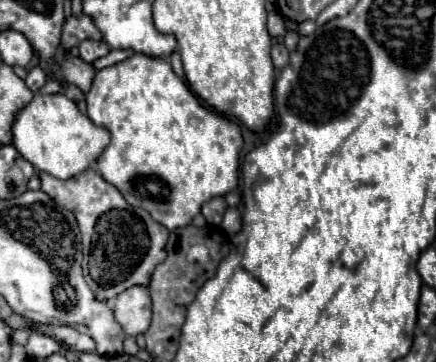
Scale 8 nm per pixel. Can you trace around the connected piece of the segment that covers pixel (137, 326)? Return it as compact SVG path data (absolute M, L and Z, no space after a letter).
M129 287L117 295L113 311L129 337L145 333L151 323L151 297L147 287Z

